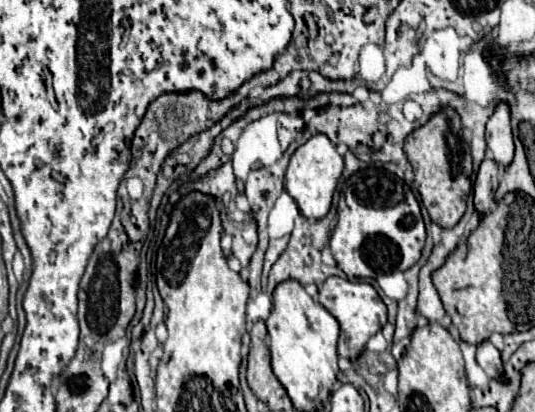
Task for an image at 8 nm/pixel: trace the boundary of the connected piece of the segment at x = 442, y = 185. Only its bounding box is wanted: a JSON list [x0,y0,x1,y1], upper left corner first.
[405,107,471,227]

